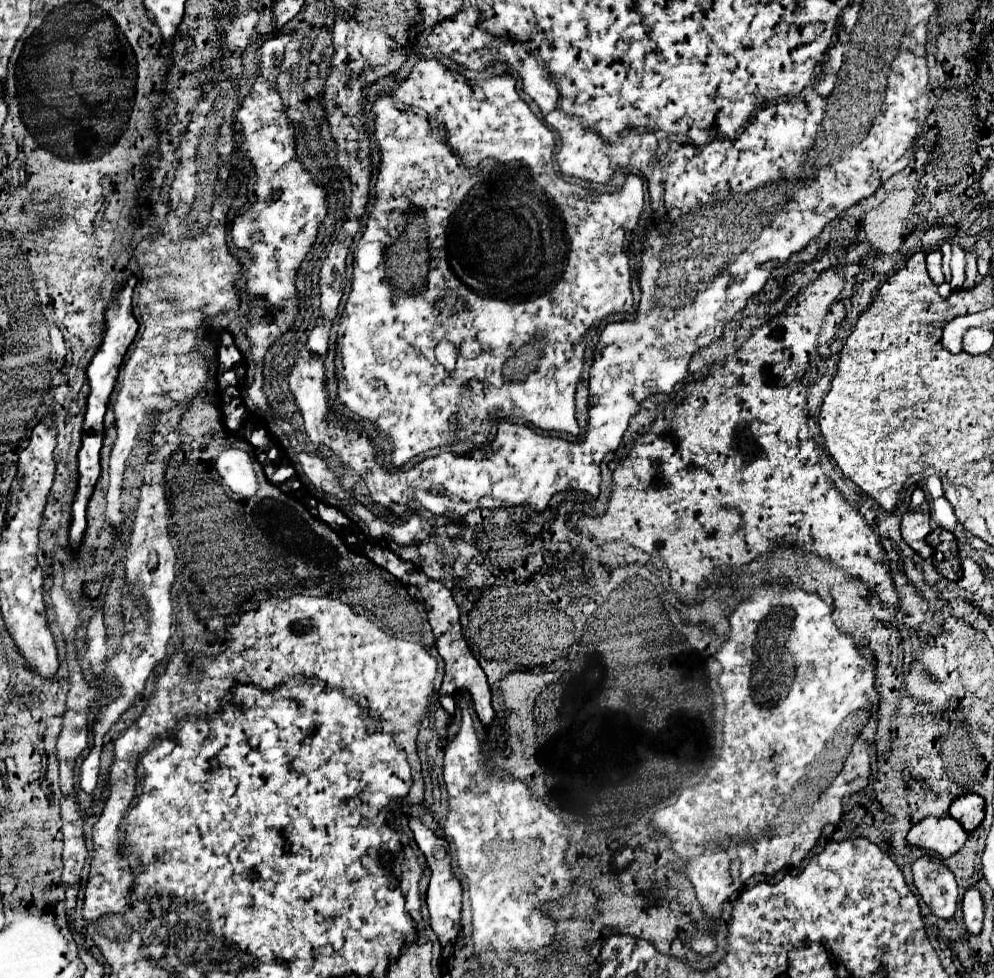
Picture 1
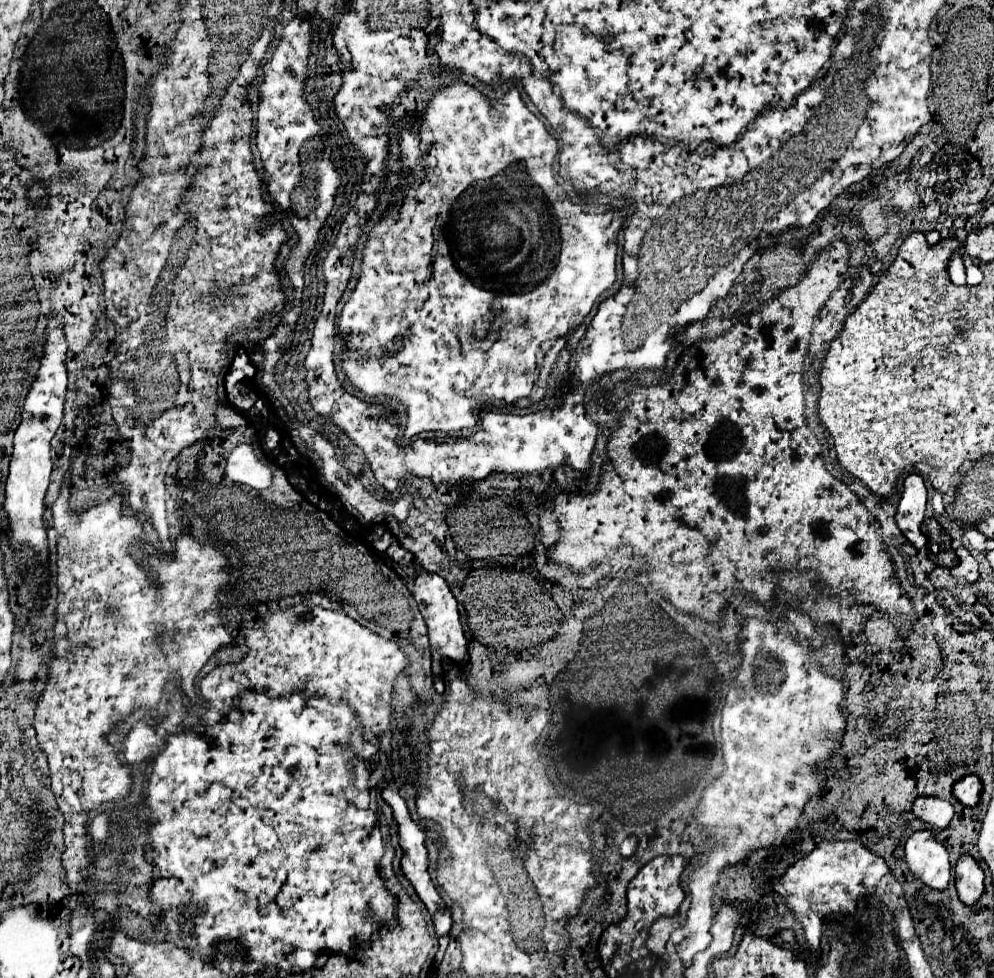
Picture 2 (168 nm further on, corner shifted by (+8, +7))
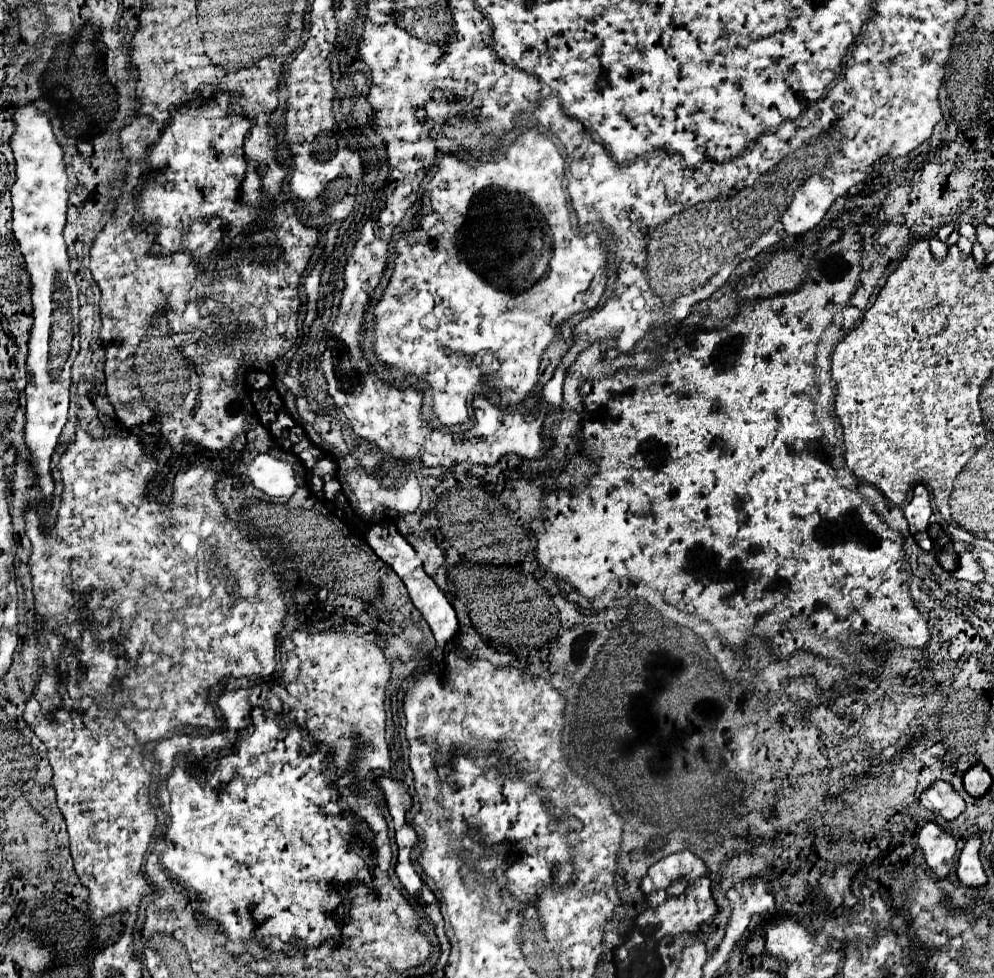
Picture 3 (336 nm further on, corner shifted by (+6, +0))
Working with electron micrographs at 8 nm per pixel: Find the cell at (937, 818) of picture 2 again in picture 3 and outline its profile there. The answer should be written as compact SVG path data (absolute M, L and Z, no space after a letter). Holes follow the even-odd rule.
M935 781L929 789L925 789L921 793L921 805L939 813L947 821L955 819L965 811L963 797L947 781Z

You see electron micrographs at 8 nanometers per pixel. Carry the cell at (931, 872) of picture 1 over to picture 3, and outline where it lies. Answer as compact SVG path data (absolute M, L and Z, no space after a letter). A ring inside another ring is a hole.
M925 823L919 831L919 847L923 849L927 865L937 873L937 877L945 877L953 865L953 857L957 853L955 839L945 833L937 823Z

